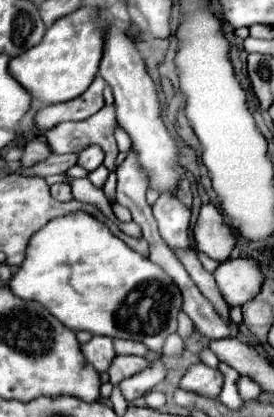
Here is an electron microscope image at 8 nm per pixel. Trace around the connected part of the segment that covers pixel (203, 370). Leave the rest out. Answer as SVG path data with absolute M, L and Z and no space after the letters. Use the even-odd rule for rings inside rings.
M198 361L198 363L190 365L186 375L180 379L180 389L216 399L222 391L222 381L224 381L224 377L218 369L212 369L206 363Z

